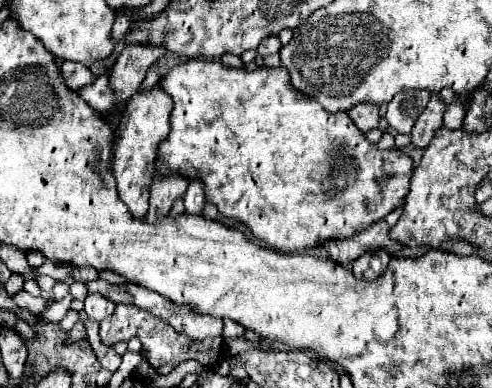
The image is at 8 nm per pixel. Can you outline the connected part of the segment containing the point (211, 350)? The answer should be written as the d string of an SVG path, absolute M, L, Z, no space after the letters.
M122 303L116 305L116 311L114 311L114 315L110 315L110 319L100 321L100 337L102 337L102 343L108 345L108 347L118 343L118 341L130 341L132 337L138 337L142 341L142 347L146 349L148 363L154 369L158 369L158 367L162 367L166 363L178 365L178 363L182 363L186 359L196 359L196 361L200 361L206 367L214 367L224 357L224 343L222 343L222 339L196 341L196 339L184 337L184 335L176 333L166 321L154 317L150 311L138 309L134 305L122 305Z

